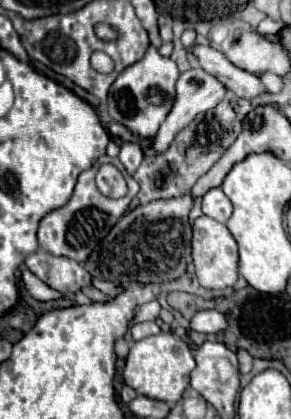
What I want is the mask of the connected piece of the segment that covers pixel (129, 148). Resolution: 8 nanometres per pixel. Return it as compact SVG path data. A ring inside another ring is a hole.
M149 138L149 140L143 140L143 142L127 142L127 144L123 144L121 146L121 154L119 154L119 160L121 160L121 164L127 168L127 172L129 174L133 174L137 168L139 168L139 164L141 164L141 160L143 160L143 148L147 148L147 146L151 146L153 144L153 138Z

